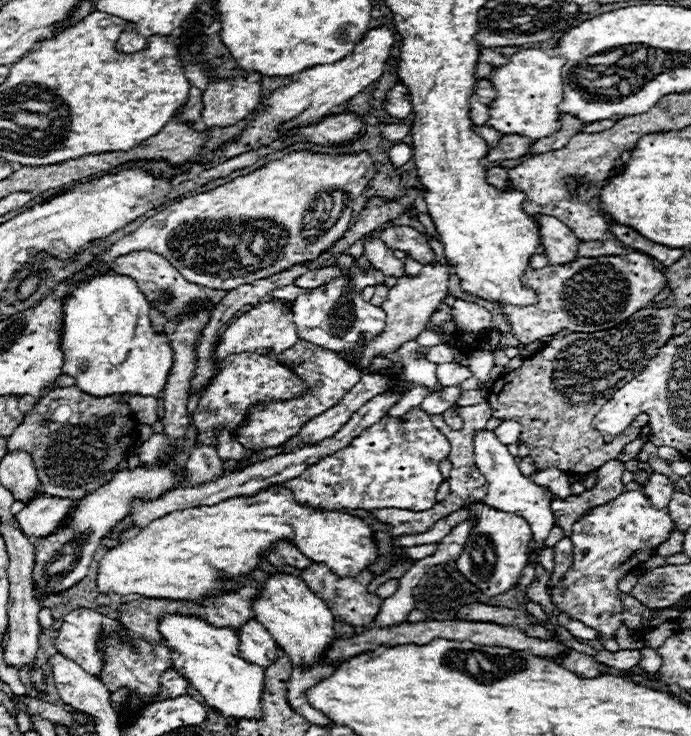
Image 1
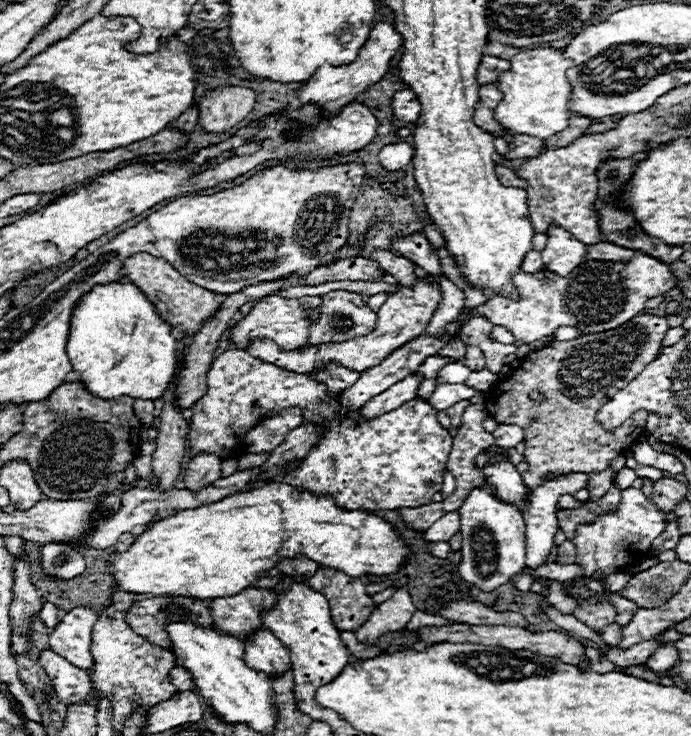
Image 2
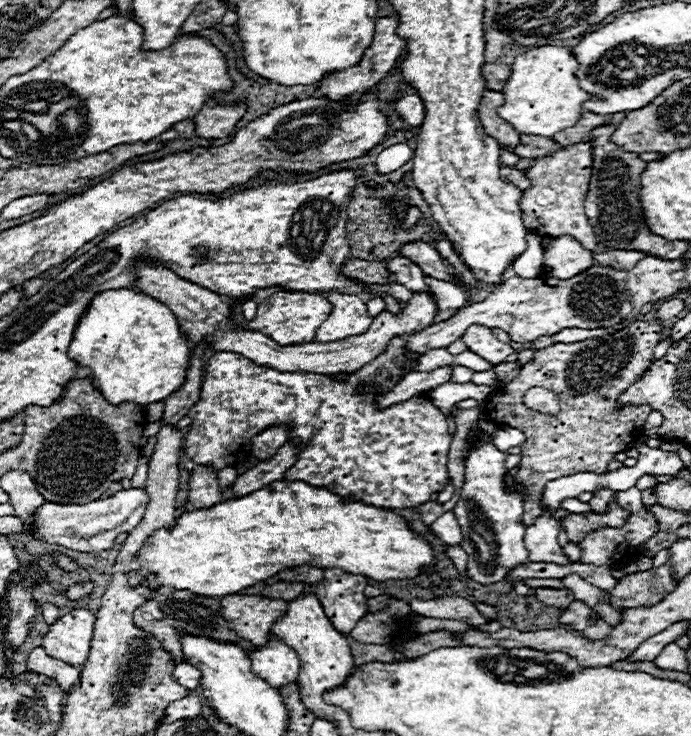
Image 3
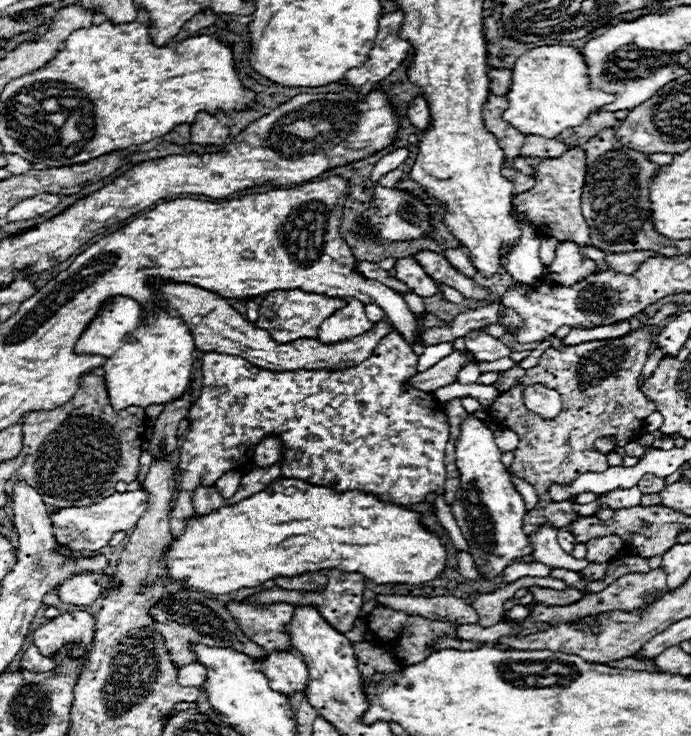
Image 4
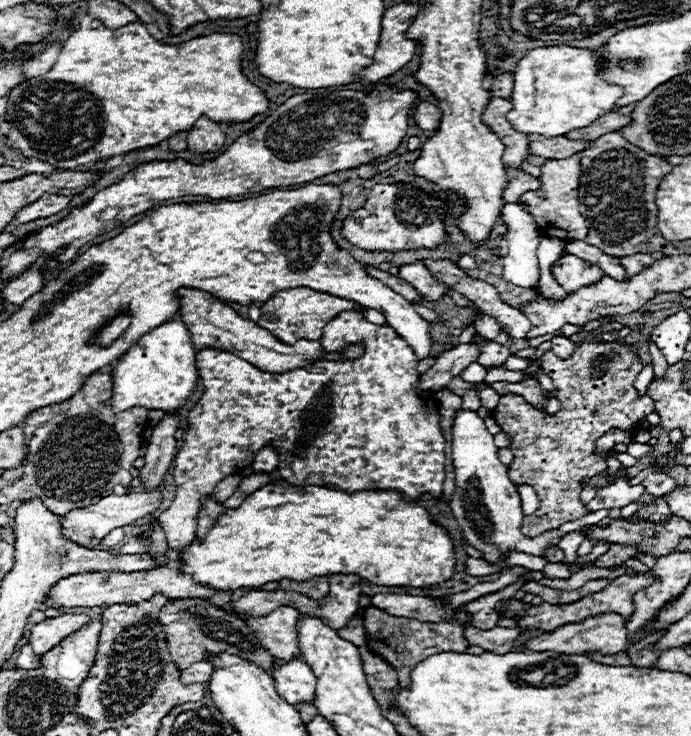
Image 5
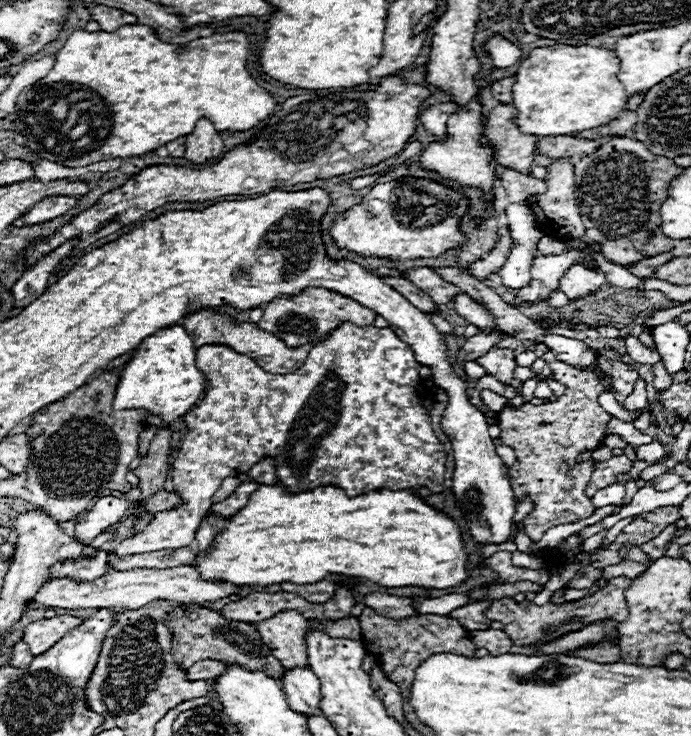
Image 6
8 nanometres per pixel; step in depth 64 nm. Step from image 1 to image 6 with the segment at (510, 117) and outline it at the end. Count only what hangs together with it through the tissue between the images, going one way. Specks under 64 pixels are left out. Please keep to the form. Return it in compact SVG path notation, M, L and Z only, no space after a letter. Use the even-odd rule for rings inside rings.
M554 44L544 48L534 48L528 58L520 62L516 72L516 82L512 88L514 108L518 110L518 128L524 134L536 136L566 136L574 132L584 132L596 126L604 126L606 122L618 118L628 108L628 94L624 86L618 82L616 72L620 68L620 60L612 50L594 48L594 46L570 46L570 44Z

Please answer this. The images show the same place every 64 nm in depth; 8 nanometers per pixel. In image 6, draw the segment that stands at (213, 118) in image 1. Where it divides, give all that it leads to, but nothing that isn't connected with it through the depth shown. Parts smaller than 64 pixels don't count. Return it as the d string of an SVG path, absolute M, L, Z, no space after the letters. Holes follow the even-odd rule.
M206 118L198 120L196 130L186 136L186 160L194 164L206 164L224 152L224 142Z

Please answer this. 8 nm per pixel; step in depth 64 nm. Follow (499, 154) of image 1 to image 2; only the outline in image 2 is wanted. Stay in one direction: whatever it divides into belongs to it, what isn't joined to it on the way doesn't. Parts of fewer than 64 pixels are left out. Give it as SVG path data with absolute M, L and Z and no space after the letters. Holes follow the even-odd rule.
M524 134L514 136L514 140L508 146L510 146L508 158L512 160L514 158L534 158L534 156L544 154L544 150L548 150L540 138L528 138Z

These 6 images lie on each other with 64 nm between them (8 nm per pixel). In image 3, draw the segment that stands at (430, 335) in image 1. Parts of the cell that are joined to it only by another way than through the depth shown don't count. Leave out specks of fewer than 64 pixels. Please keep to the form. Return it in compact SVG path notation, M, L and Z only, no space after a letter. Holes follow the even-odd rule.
M426 276L426 282L432 290L432 294L436 294L438 298L438 314L434 318L434 322L442 322L446 318L450 318L454 312L458 312L458 308L462 308L464 300L466 300L466 292L462 292L458 286L444 282L444 280L436 280Z

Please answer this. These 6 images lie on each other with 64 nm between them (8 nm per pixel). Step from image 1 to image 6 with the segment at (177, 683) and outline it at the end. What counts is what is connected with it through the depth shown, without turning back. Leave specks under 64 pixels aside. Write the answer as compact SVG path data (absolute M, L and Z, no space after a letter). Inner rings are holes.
M206 658L206 660L200 660L200 662L196 662L196 664L192 664L192 666L188 668L188 678L192 678L192 680L218 678L220 674L224 674L224 670L226 670L226 664L224 664L224 662Z

